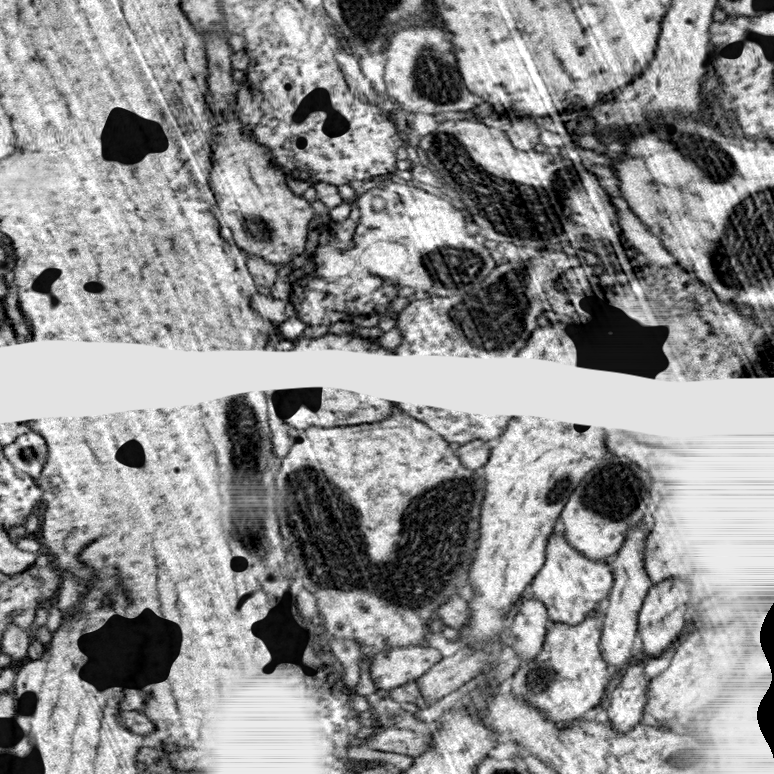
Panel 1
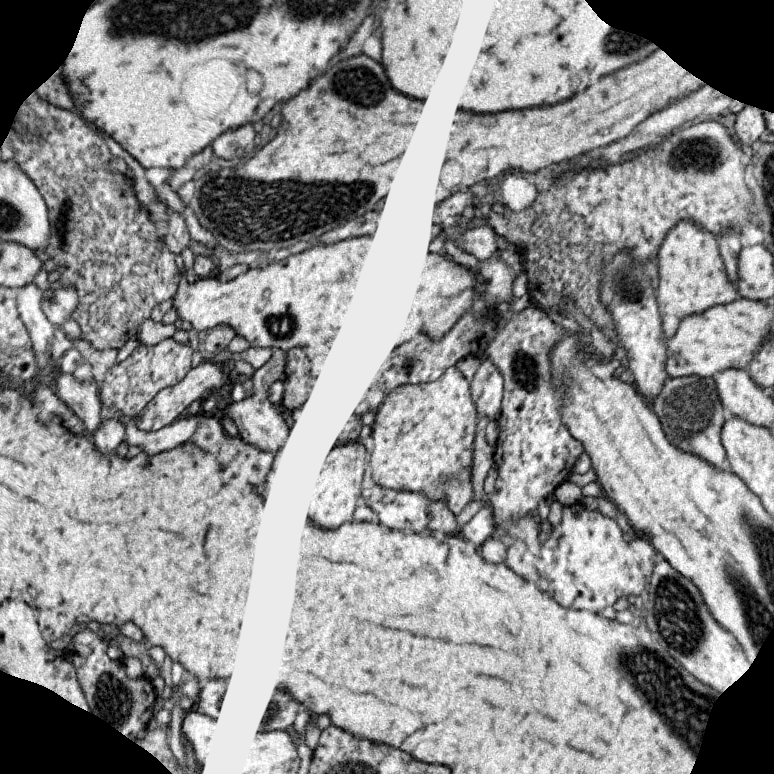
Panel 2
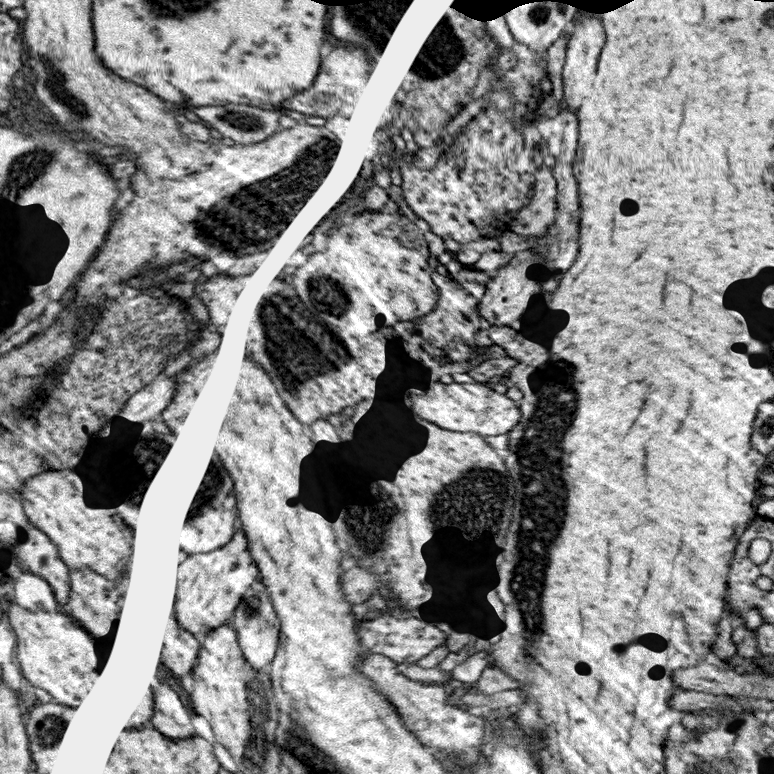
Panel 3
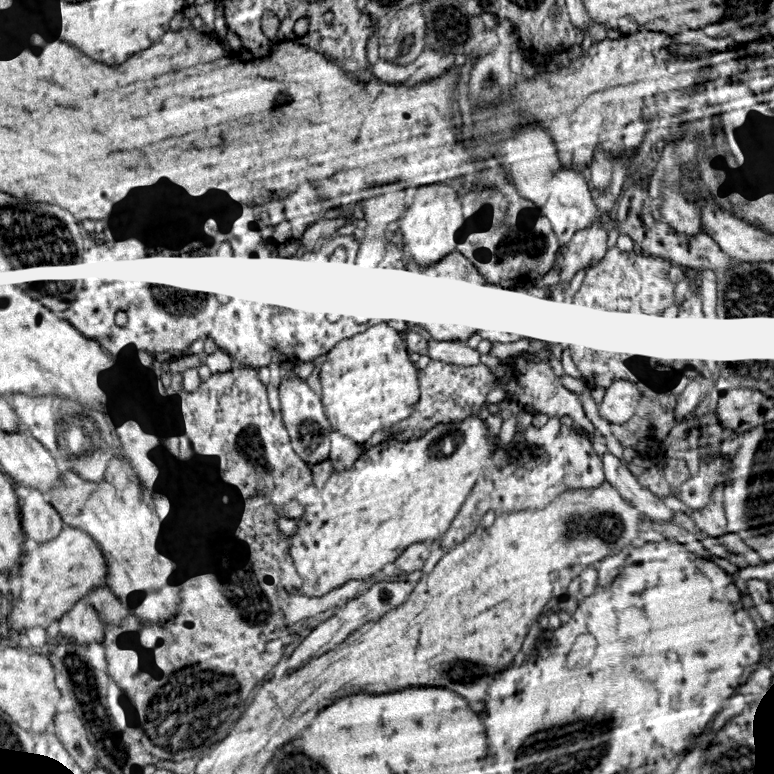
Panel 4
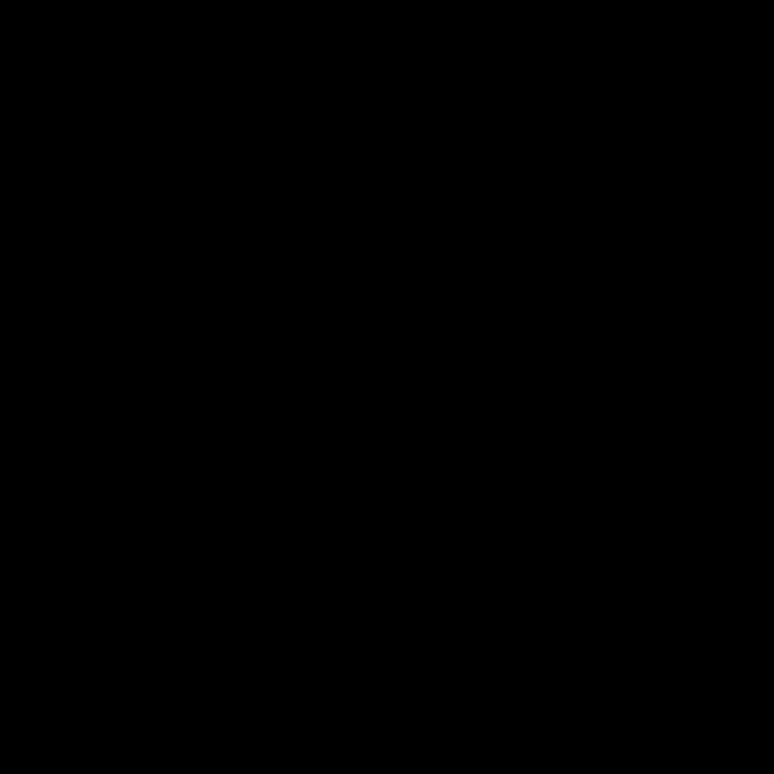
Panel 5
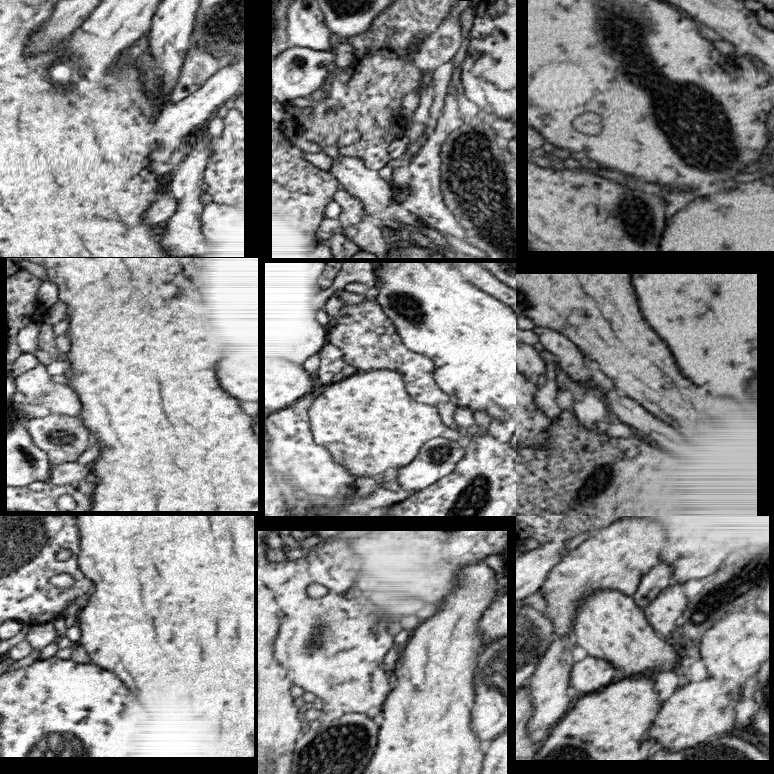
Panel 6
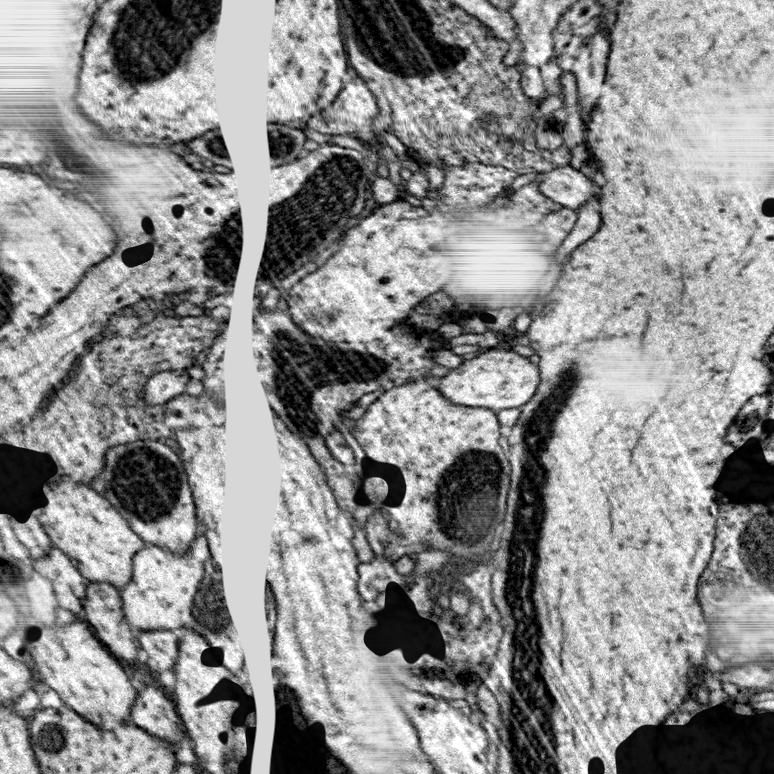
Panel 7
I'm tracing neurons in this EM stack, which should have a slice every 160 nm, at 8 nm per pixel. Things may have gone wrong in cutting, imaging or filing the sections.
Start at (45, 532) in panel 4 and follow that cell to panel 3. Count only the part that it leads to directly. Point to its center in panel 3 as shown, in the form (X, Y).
(94, 603)

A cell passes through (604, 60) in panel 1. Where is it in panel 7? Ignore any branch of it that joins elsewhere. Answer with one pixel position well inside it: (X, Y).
(188, 45)

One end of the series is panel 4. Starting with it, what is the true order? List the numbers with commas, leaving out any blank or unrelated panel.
4, 6, 2, 7, 3, 1

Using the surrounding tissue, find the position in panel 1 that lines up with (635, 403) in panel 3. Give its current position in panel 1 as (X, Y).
(160, 420)

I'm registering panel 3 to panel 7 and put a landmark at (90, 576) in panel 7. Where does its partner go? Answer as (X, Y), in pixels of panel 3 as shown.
(86, 582)

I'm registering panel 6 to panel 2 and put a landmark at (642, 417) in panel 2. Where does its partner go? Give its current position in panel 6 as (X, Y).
(489, 623)

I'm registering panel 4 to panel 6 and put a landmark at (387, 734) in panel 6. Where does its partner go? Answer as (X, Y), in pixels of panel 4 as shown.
(62, 323)

